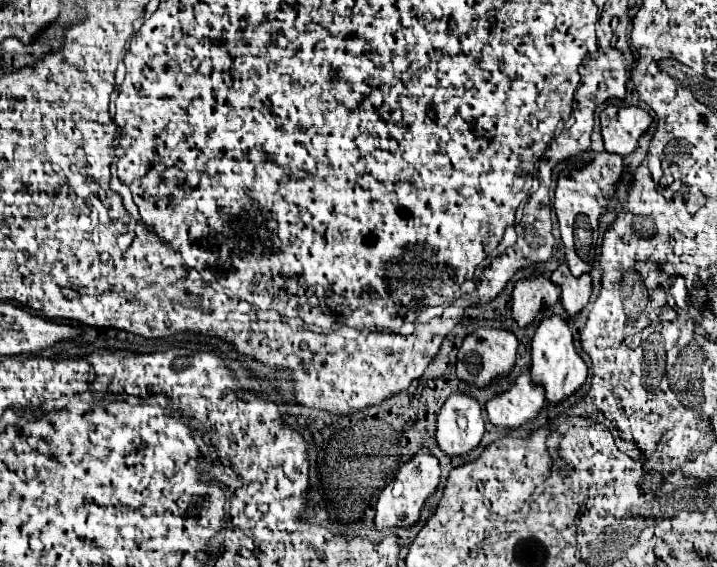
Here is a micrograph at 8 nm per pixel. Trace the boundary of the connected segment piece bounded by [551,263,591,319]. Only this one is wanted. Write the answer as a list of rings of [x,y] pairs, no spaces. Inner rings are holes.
[[[561,263],[551,273],[551,281],[561,287],[561,301],[563,301],[567,315],[569,315],[567,319],[575,317],[589,303],[589,297],[591,297],[591,277],[589,277],[589,273],[583,273],[581,277],[573,277],[567,263]]]

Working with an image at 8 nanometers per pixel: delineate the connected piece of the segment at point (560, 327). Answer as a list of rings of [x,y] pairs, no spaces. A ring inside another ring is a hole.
[[[549,315],[545,317],[533,337],[533,363],[531,363],[531,377],[533,383],[539,383],[545,387],[545,397],[551,405],[563,401],[565,397],[573,395],[585,381],[587,377],[587,365],[583,361],[583,357],[577,353],[575,349],[575,339],[573,333],[569,329],[569,323],[559,317],[559,315]]]

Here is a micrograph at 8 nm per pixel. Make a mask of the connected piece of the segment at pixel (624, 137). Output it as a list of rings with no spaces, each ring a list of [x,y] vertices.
[[[607,105],[599,119],[605,149],[621,157],[629,155],[637,147],[637,139],[651,125],[651,115],[641,107]]]

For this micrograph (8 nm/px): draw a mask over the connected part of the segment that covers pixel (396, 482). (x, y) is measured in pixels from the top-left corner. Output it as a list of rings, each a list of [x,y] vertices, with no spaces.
[[[421,447],[419,453],[415,457],[411,457],[409,461],[405,461],[399,471],[395,473],[393,481],[387,483],[387,487],[381,491],[379,499],[377,499],[377,515],[375,515],[375,525],[377,529],[389,527],[389,525],[403,525],[409,527],[413,523],[419,521],[419,513],[423,503],[427,501],[427,497],[437,489],[439,485],[439,461],[437,457],[427,449]]]

